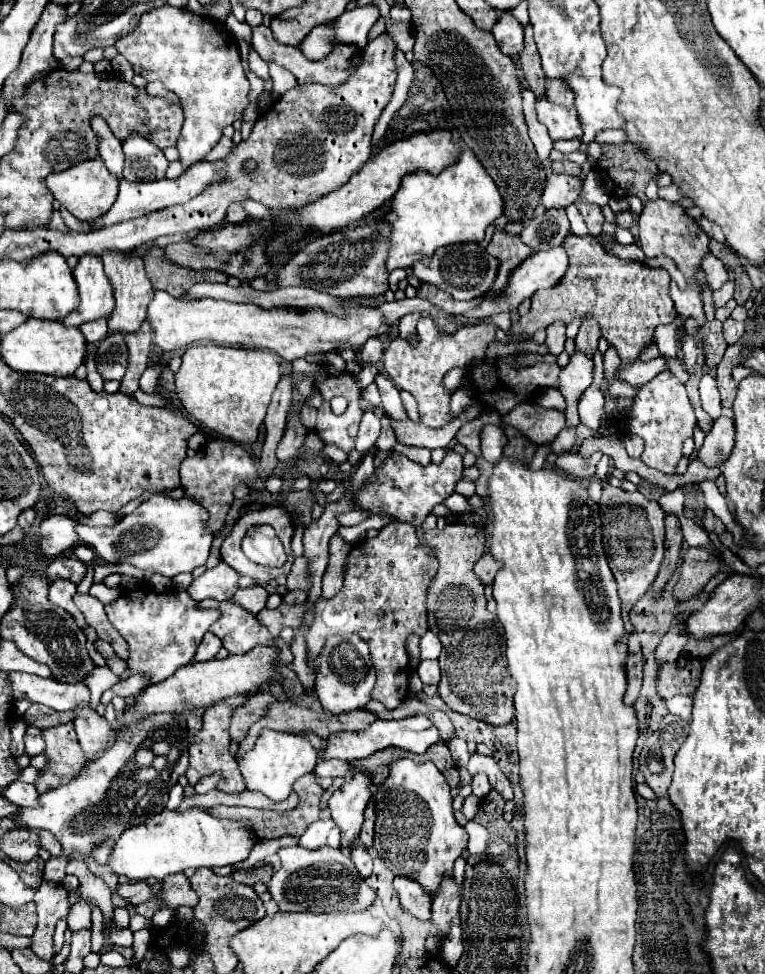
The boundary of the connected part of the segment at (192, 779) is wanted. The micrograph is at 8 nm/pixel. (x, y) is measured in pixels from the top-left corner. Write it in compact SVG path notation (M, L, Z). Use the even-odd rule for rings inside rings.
M245 695L225 699L225 701L221 701L221 703L213 705L213 707L209 707L207 713L203 715L203 729L193 737L193 741L189 745L189 769L185 773L189 785L197 785L197 781L203 775L209 775L213 771L221 771L223 773L223 781L219 783L221 791L225 791L225 793L239 793L239 791L245 789L243 775L237 769L237 761L229 755L229 721L231 721L231 713L233 713L235 707L243 705L245 699L247 699ZM223 751L227 751L227 757L225 757Z

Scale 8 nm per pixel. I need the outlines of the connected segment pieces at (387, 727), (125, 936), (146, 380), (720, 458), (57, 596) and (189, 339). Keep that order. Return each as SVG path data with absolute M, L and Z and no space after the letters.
M415 715L415 717L397 719L397 721L395 719L393 721L377 719L365 731L331 735L329 747L323 753L319 753L319 757L335 757L335 759L343 759L343 761L353 761L353 759L365 759L365 757L373 755L375 751L383 751L387 747L397 747L397 749L403 749L409 753L423 755L435 743L439 743L439 729L435 729L435 725L429 721L429 717Z
M113 929L111 931L111 939L115 945L123 945L123 947L131 947L133 943L133 933L129 929Z
M147 369L145 373L143 373L143 377L141 377L141 389L145 391L145 393L149 393L149 395L155 395L155 393L159 393L159 375L161 375L161 369Z
M729 417L715 419L711 431L705 435L705 441L697 453L697 459L703 461L705 467L709 469L721 467L733 449L733 437L735 437L733 419Z
M55 579L55 581L49 583L49 601L55 603L57 607L67 609L75 617L77 625L83 629L85 627L85 619L79 613L79 609L73 605L73 593L75 593L75 583L71 583L67 579Z
M155 291L147 307L147 323L155 333L155 341L163 351L183 349L191 343L213 341L219 345L241 345L253 349L269 349L285 361L305 357L307 353L327 353L331 349L361 347L369 337L385 335L391 327L383 321L379 309L353 299L347 307L347 317L335 317L321 309L261 309L257 305L231 303L219 299L181 299L167 291Z

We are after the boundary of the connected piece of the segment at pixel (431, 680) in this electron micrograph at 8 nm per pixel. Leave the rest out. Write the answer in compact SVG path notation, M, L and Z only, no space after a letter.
M425 659L419 663L417 667L417 673L419 673L419 679L427 685L437 685L439 683L439 677L441 677L441 671L439 671L439 663L437 661L431 661L431 659Z

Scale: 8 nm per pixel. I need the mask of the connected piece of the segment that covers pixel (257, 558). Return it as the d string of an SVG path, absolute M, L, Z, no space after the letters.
M261 525L249 531L242 540L241 548L253 563L267 567L281 567L285 563L285 551L270 525Z

